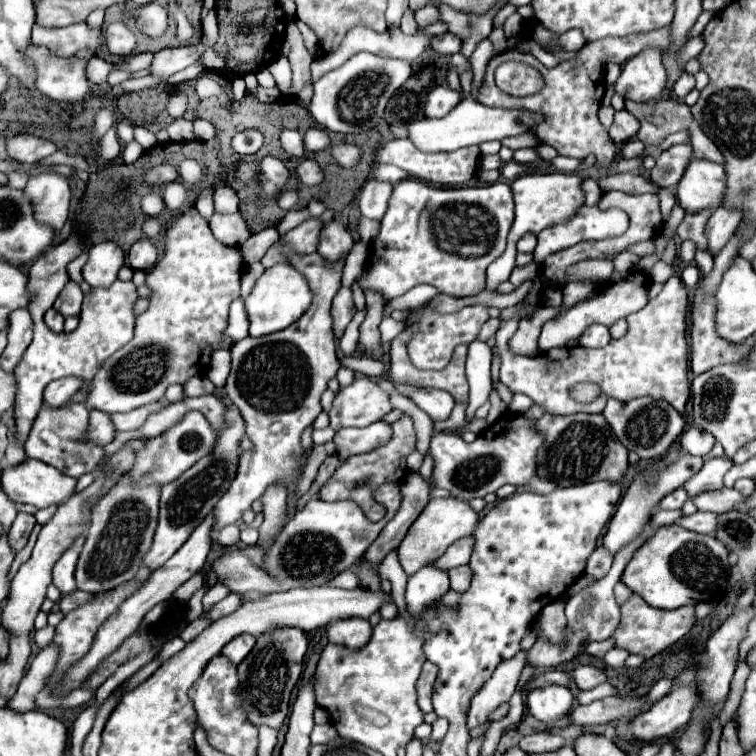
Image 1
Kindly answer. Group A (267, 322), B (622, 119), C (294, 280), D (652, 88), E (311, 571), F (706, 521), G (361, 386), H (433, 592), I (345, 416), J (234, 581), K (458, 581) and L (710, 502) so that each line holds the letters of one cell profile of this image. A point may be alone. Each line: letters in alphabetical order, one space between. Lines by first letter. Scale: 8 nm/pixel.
A C
B
D
E J
F
G I
H
K
L

